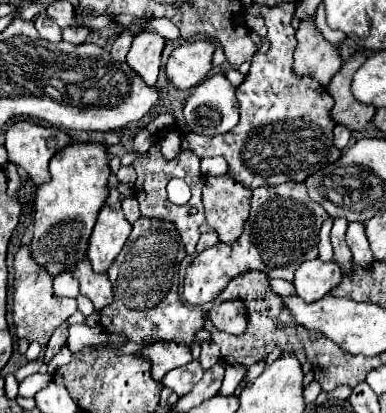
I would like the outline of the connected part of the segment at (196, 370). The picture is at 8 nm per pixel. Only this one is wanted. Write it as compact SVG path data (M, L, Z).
M200 343L192 347L192 353L194 353L194 361L190 361L188 365L184 365L180 369L174 369L174 371L170 371L170 373L166 373L162 377L162 385L168 387L168 389L172 389L178 397L189 393L194 385L200 381L202 373L204 373L204 369L202 369L202 365L198 361Z

